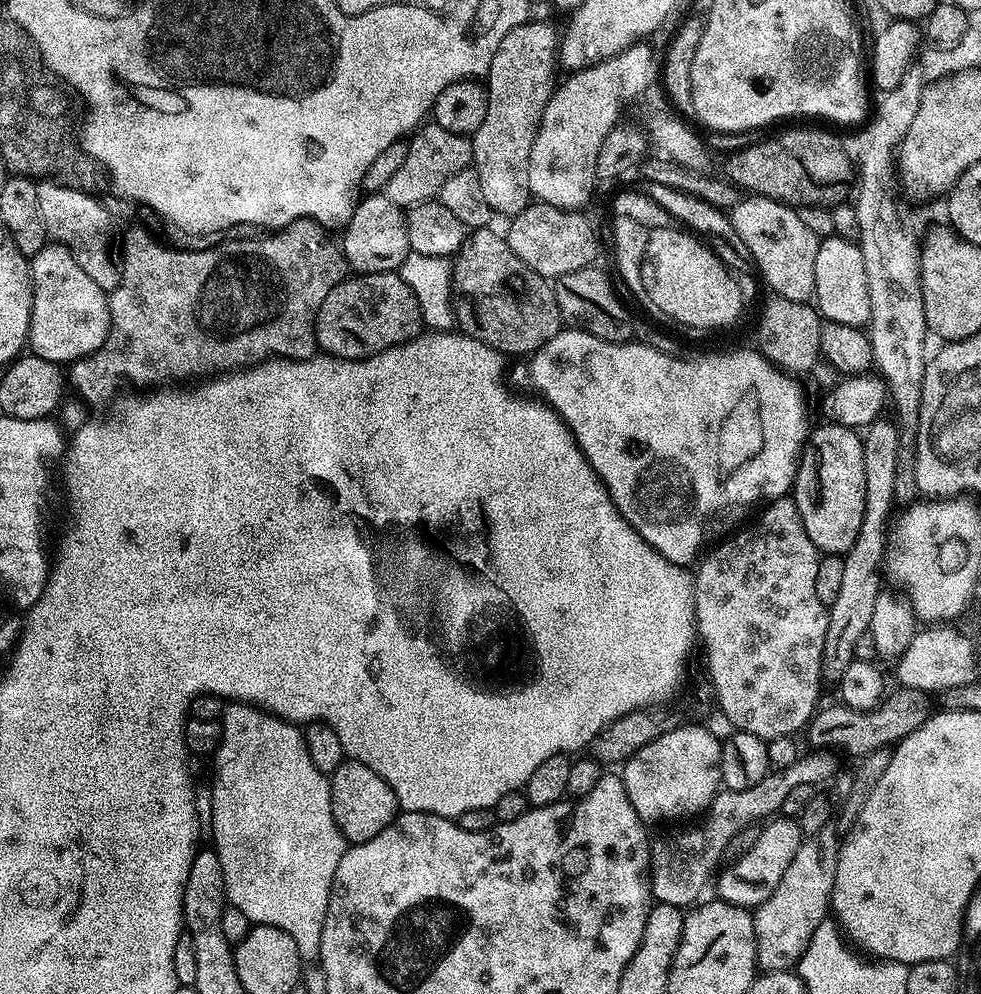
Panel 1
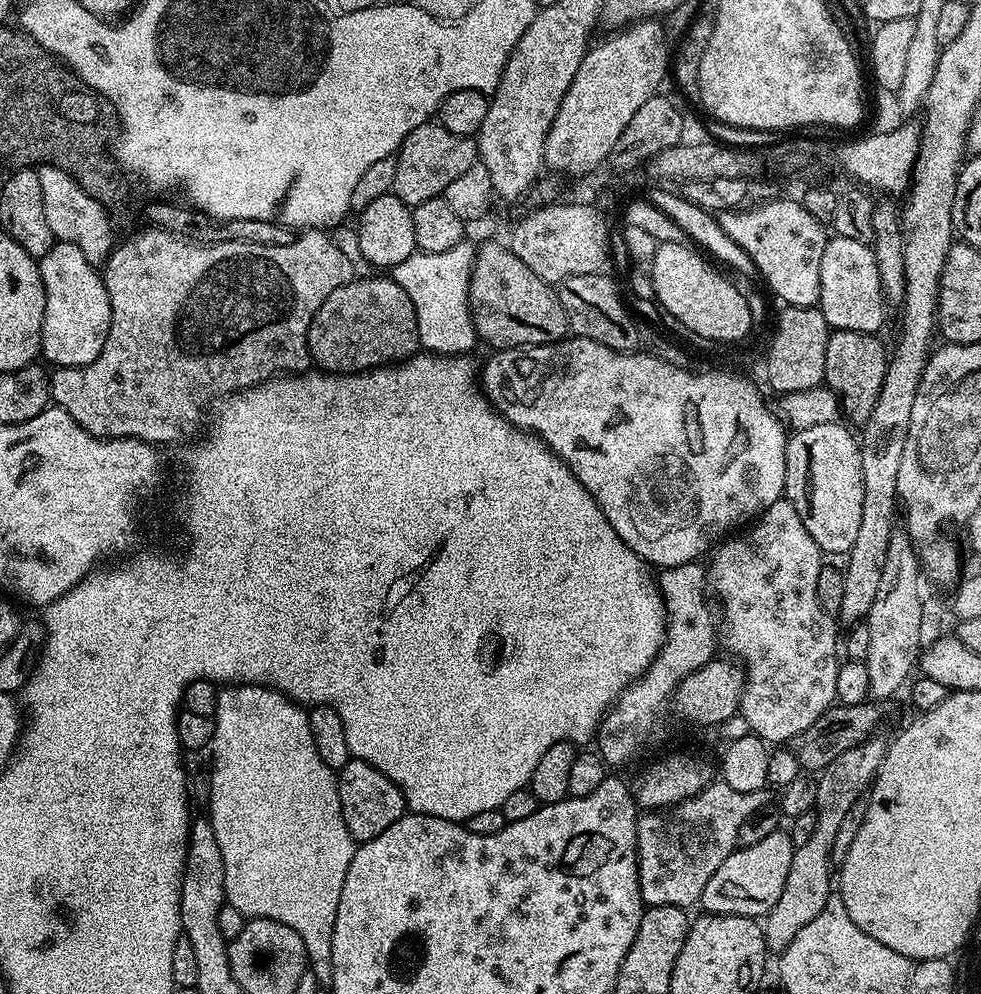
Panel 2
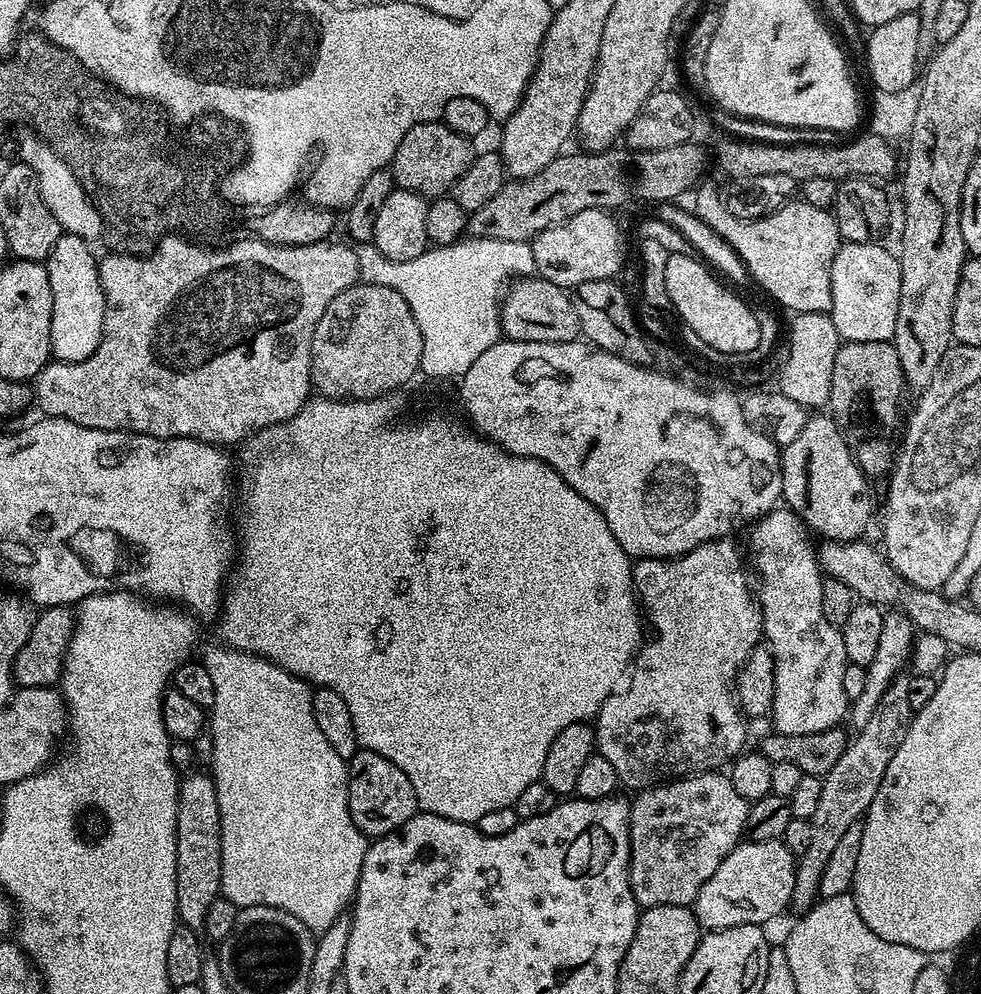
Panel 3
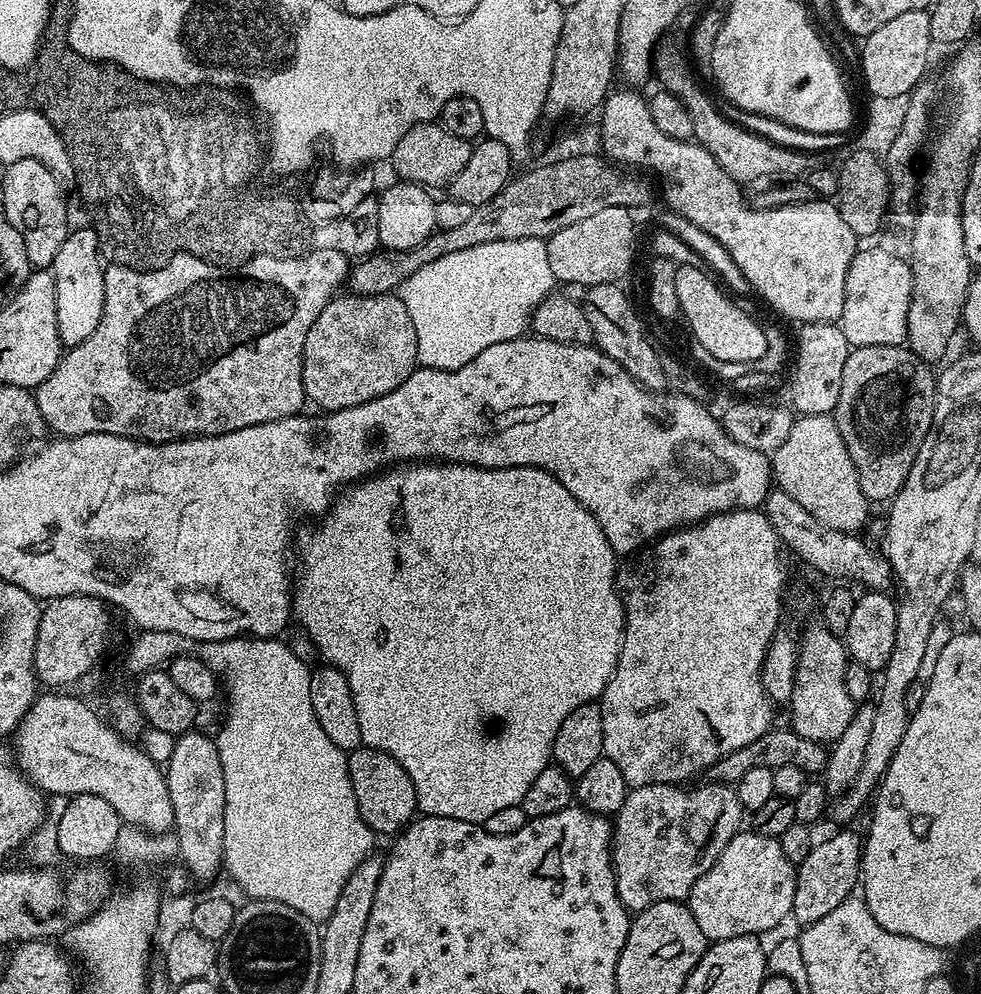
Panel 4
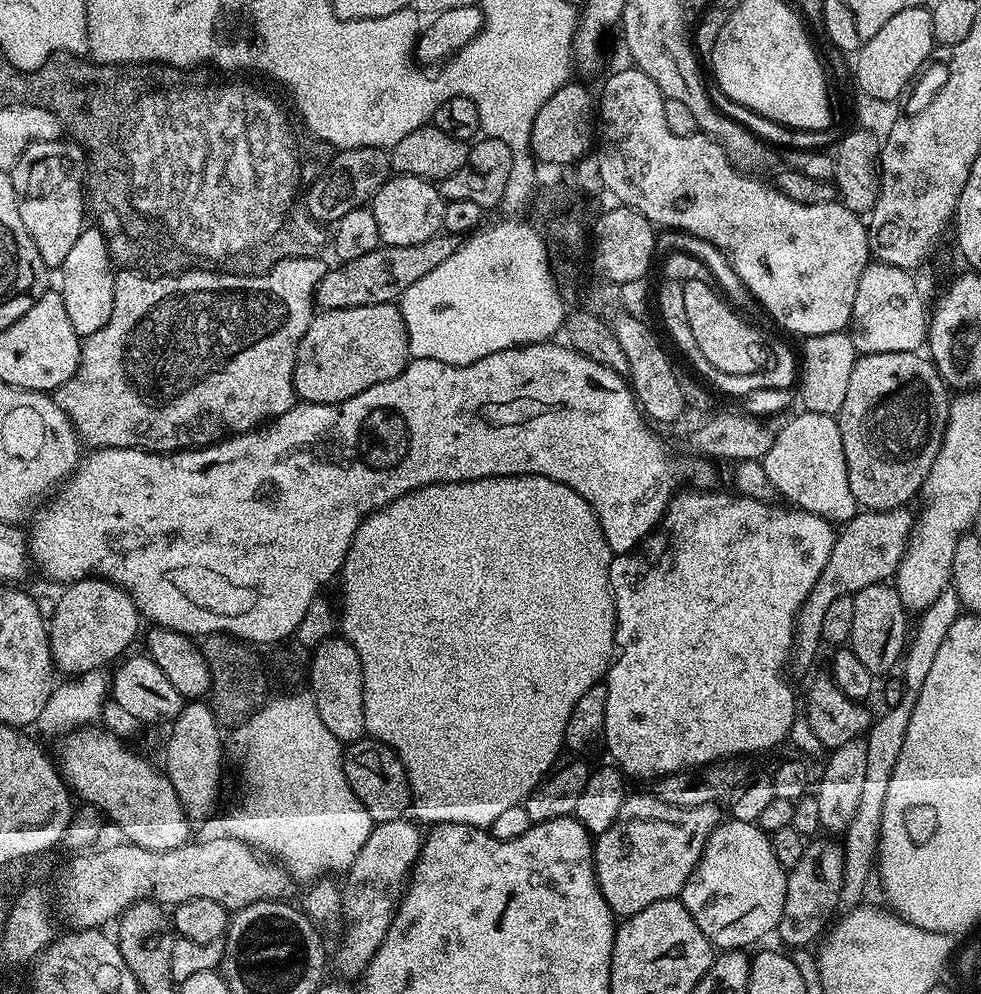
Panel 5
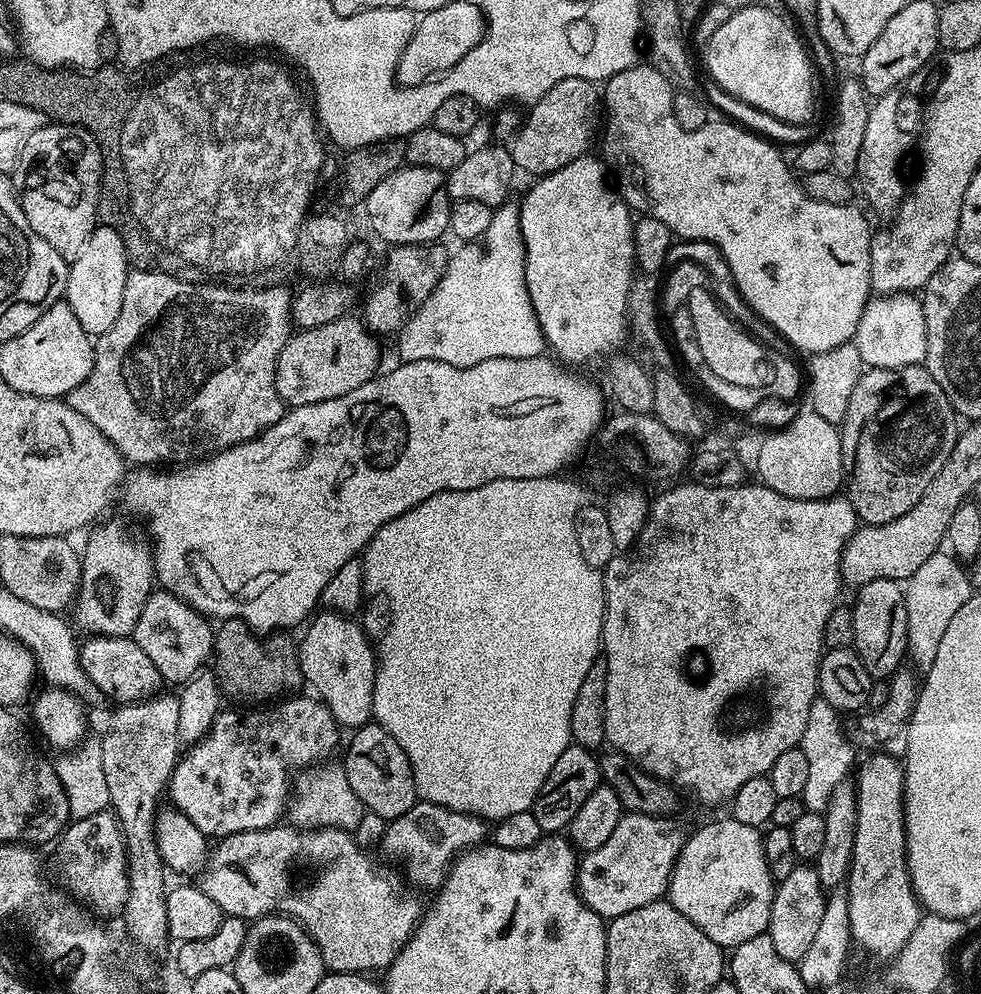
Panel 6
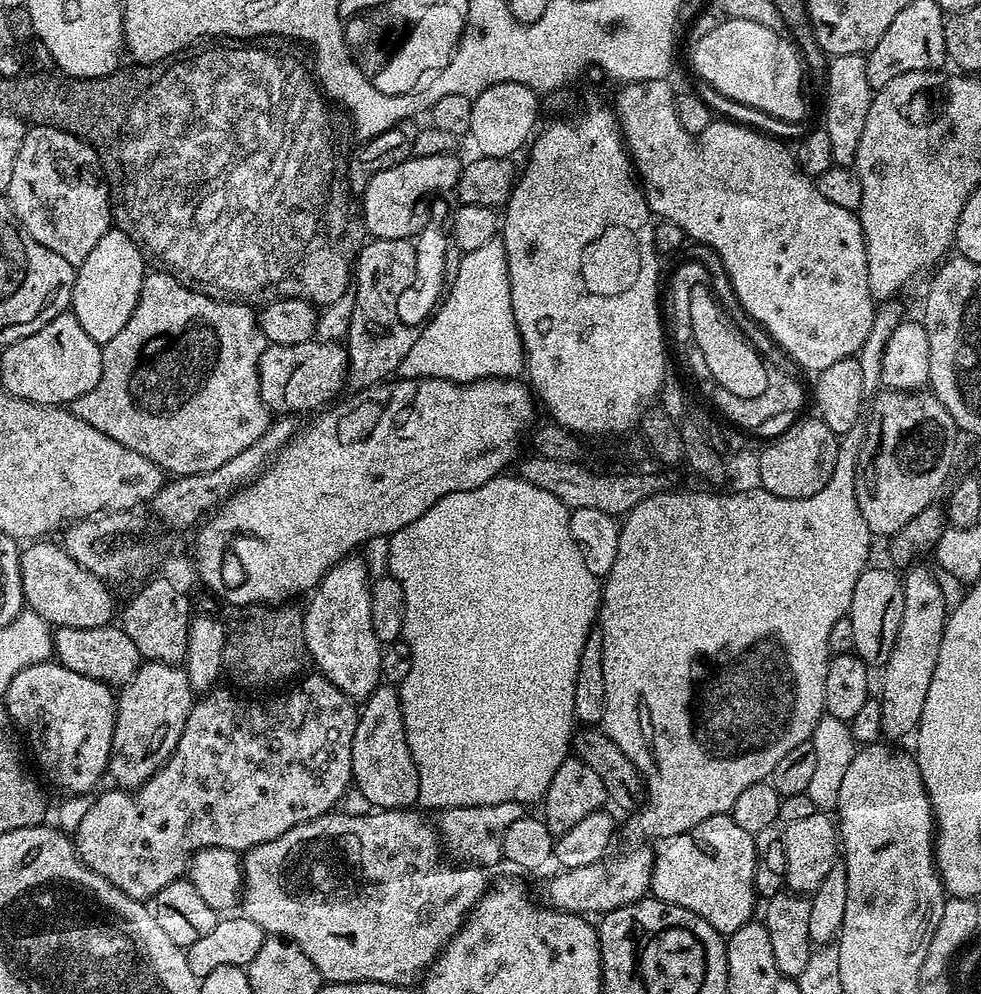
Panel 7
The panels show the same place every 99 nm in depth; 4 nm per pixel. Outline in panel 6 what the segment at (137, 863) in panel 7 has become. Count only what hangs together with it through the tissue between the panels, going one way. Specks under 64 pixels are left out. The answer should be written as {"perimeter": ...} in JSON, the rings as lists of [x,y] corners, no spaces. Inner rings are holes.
{"perimeter":[[[304,695],[255,710],[218,713],[208,733],[176,761],[166,789],[167,799],[176,803],[175,811],[190,818],[209,838],[273,827],[289,807],[293,774],[327,761],[342,735],[323,700]],[[105,810],[81,820],[72,820],[56,846],[56,864],[60,867],[61,878],[68,883],[67,891],[89,909],[97,908],[92,909],[97,913],[119,913],[128,897],[128,849],[115,815]]]}

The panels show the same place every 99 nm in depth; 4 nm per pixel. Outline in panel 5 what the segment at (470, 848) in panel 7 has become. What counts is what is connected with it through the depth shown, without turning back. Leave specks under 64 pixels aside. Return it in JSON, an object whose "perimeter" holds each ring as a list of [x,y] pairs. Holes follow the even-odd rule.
{"perimeter":[[[401,818],[376,824],[370,838],[366,838],[366,846],[358,850],[358,858],[354,858],[342,880],[342,904],[346,916],[352,919],[352,929],[348,932],[348,941],[340,948],[336,956],[336,964],[340,967],[341,977],[363,977],[368,971],[368,963],[374,958],[378,946],[386,938],[392,918],[396,914],[396,905],[410,879],[410,873],[416,867],[416,859],[420,857],[422,832],[411,819]]]}

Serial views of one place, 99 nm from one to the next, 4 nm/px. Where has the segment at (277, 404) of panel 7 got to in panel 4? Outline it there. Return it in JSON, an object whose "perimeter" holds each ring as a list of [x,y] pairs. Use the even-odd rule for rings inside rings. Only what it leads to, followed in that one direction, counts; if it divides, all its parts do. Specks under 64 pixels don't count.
{"perimeter":[[[382,292],[373,296],[337,294],[330,303],[314,318],[310,334],[306,336],[304,347],[304,395],[317,404],[317,409],[337,412],[362,402],[382,398],[390,390],[398,390],[418,367],[418,338],[414,322],[410,322],[410,310],[399,295]]]}

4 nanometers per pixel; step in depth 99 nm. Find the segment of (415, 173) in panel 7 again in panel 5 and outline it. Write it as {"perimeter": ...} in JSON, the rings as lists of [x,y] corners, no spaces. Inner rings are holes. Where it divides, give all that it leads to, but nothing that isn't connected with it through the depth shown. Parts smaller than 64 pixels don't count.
{"perimeter":[[[396,174],[389,178],[382,190],[378,190],[376,197],[370,201],[370,207],[384,244],[414,246],[418,242],[426,242],[443,229],[445,203],[439,187],[433,181]]]}

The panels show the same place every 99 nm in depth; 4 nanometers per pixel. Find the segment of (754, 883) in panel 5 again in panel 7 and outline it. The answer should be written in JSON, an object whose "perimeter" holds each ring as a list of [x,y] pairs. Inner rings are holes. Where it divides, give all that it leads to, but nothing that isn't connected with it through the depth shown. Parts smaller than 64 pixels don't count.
{"perimeter":[[[731,815],[711,816],[706,822],[698,822],[694,830],[671,837],[661,847],[665,848],[655,853],[651,895],[706,918],[722,934],[731,934],[753,919],[752,911],[758,903],[754,886],[755,841],[755,835],[742,830]]]}

